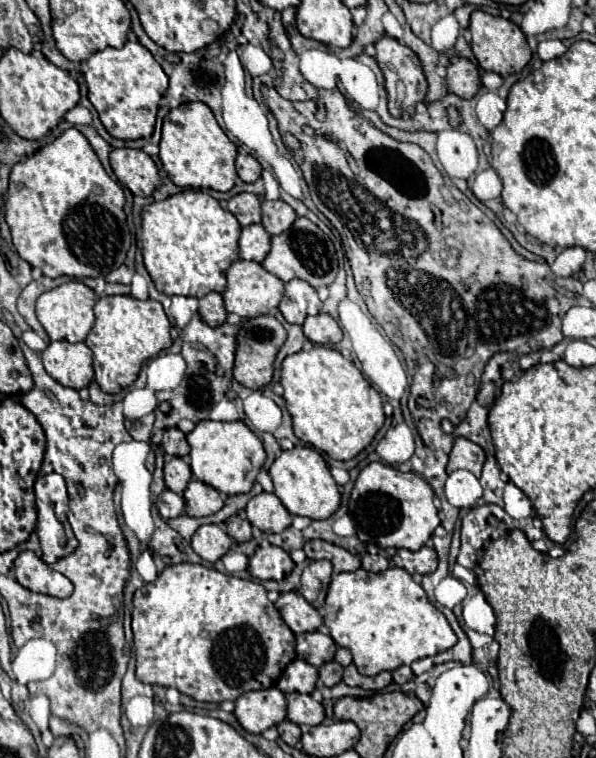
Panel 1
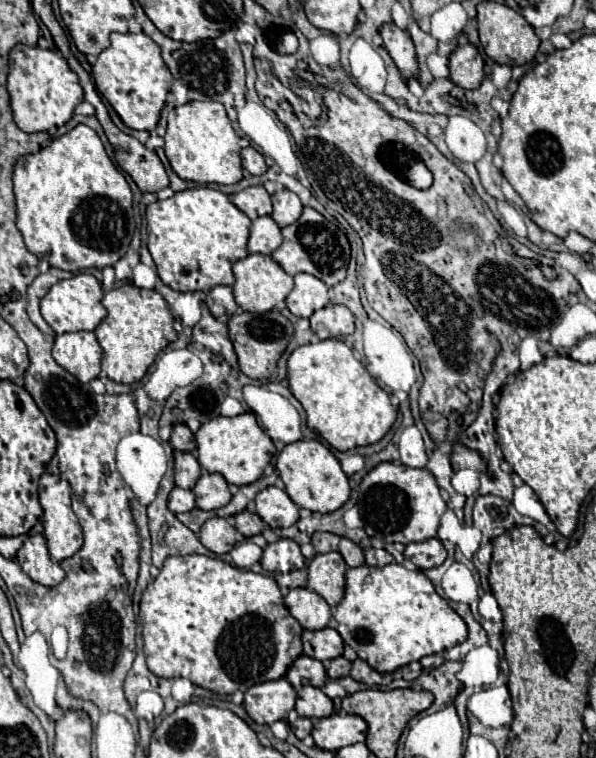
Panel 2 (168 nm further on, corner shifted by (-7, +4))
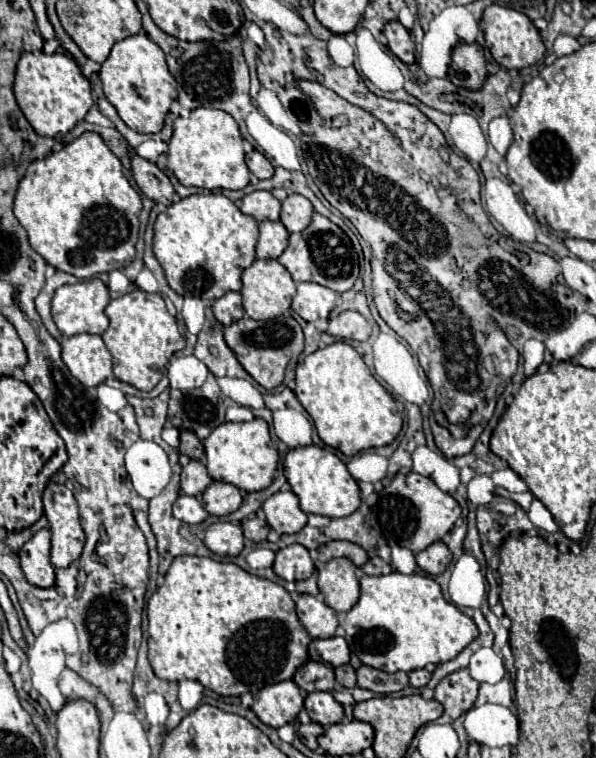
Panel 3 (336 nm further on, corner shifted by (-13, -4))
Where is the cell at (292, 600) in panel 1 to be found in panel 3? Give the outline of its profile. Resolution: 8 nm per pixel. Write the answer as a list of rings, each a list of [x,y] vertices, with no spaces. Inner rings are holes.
[[[300,594],[296,600],[296,612],[302,626],[312,638],[332,638],[338,628],[336,612],[320,598],[310,594]]]

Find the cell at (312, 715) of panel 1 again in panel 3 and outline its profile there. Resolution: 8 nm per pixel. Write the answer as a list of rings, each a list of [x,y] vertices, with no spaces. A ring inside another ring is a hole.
[[[312,692],[304,700],[304,708],[310,714],[312,722],[318,722],[322,726],[336,724],[344,718],[344,708],[340,702],[334,700],[332,692]]]

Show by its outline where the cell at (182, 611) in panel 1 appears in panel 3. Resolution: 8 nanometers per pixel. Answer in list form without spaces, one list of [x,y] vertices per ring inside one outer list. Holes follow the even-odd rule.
[[[178,556],[172,560],[166,576],[164,576],[164,586],[160,586],[152,598],[148,600],[148,660],[152,664],[152,670],[158,678],[170,680],[170,682],[178,682],[182,678],[188,680],[198,680],[202,686],[222,694],[222,696],[240,696],[244,692],[258,692],[268,684],[274,682],[282,682],[282,680],[290,680],[292,674],[296,672],[298,666],[302,666],[308,660],[308,644],[310,644],[310,636],[304,630],[304,626],[300,624],[298,616],[296,616],[296,606],[294,600],[290,598],[288,590],[272,580],[266,578],[258,578],[246,570],[242,570],[240,566],[232,564],[232,562],[220,562],[220,560],[212,560],[212,558],[200,558],[200,556]]]

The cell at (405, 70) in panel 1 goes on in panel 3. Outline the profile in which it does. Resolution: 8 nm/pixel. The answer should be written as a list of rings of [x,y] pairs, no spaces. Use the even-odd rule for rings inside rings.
[[[390,20],[384,26],[384,36],[388,40],[388,48],[394,56],[398,56],[404,64],[412,64],[414,58],[414,40],[412,34],[398,22],[398,20]]]

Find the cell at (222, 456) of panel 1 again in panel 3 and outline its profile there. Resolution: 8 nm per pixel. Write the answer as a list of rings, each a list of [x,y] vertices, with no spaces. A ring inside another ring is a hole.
[[[254,418],[252,422],[224,422],[216,426],[204,440],[204,450],[206,468],[214,480],[234,484],[246,492],[264,490],[272,484],[278,466],[278,450],[272,446],[268,424],[262,418]]]

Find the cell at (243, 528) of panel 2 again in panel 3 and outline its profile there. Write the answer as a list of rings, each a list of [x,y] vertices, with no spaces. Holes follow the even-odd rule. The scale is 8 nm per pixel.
[[[250,516],[246,520],[242,520],[242,530],[244,530],[244,536],[248,540],[254,540],[254,542],[264,542],[268,532],[270,532],[270,526],[266,520],[258,518],[258,516]]]

